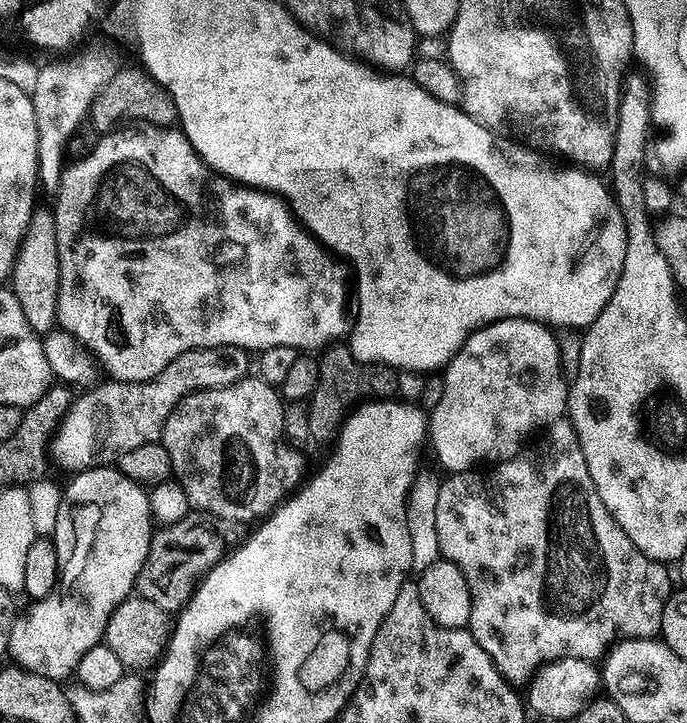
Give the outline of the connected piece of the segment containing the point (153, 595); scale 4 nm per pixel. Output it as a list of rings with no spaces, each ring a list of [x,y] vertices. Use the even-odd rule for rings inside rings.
[[[199,510],[178,522],[157,527],[152,534],[146,562],[136,578],[135,591],[164,613],[179,613],[201,578],[226,555],[224,536],[219,527],[221,525],[215,516]]]

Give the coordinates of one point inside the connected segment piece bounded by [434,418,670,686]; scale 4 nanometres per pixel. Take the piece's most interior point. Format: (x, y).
(551, 574)

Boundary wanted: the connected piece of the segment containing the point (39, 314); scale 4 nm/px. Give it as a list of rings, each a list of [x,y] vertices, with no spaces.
[[[39,207],[33,211],[26,234],[20,243],[16,262],[12,267],[10,287],[26,314],[26,322],[38,334],[47,334],[57,327],[58,290],[60,289],[60,267],[58,266],[58,238],[51,211]]]

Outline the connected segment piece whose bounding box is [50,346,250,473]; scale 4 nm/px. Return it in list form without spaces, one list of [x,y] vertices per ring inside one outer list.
[[[238,346],[221,348],[199,348],[178,354],[162,374],[146,382],[122,382],[109,379],[84,390],[73,399],[67,415],[60,421],[60,427],[50,445],[51,457],[73,473],[95,468],[115,461],[126,450],[138,446],[155,444],[164,435],[166,418],[191,392],[214,390],[230,386],[249,375],[249,353]]]

